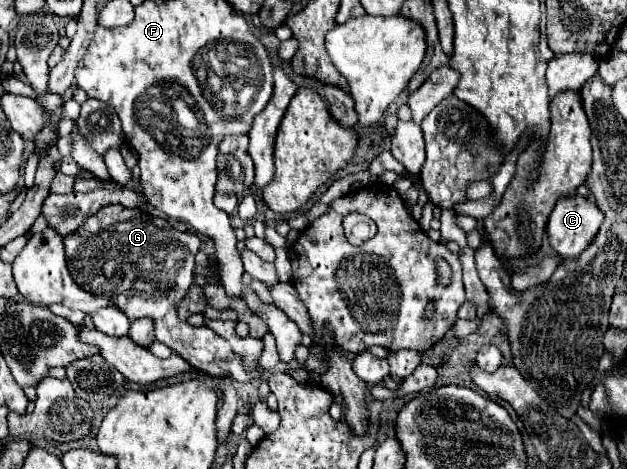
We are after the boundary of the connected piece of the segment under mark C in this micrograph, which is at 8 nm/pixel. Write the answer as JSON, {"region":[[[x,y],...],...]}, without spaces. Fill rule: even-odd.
{"region":[[[560,197],[548,219],[548,239],[562,259],[576,259],[602,225],[602,213],[584,197]]]}

